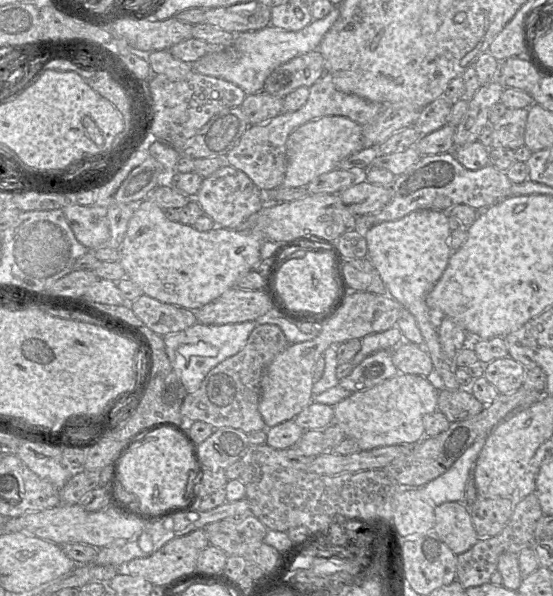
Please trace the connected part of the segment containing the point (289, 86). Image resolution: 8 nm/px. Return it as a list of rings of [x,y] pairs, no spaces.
[[[313,50],[278,66],[266,78],[263,92],[284,99],[299,87],[310,88],[324,72],[324,58],[319,50]]]

